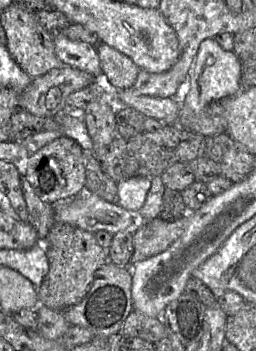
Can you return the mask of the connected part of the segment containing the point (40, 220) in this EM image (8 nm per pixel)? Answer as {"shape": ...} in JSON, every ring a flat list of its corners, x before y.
{"shape":[[25,176,21,177,21,186,27,206,28,220,37,232,39,241,44,241,55,225,54,208,52,204,42,201]]}

